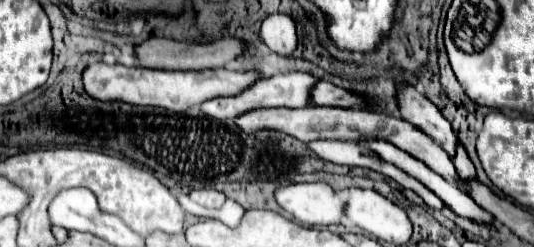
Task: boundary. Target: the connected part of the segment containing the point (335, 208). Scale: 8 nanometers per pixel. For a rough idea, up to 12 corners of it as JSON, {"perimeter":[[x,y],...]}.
{"perimeter":[[291,183],[275,201],[297,223],[341,223],[343,199],[327,183]]}

